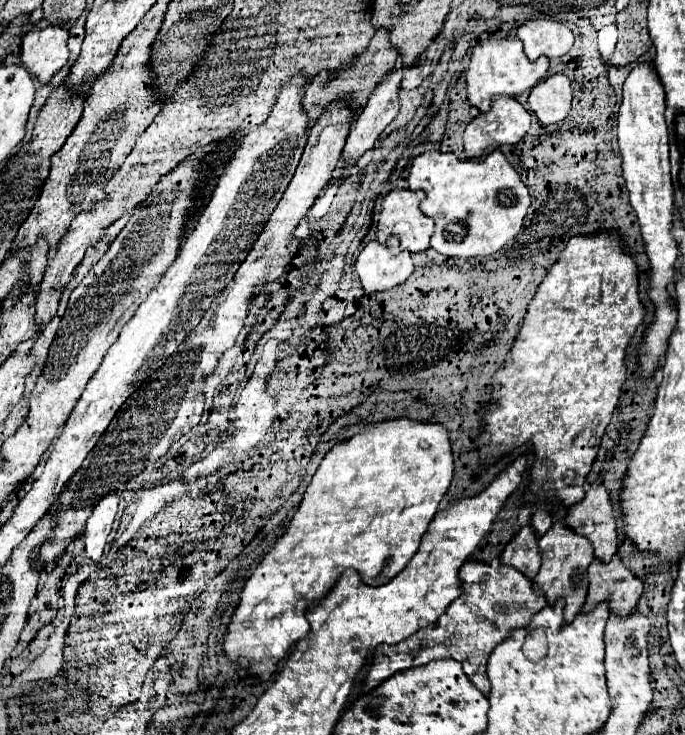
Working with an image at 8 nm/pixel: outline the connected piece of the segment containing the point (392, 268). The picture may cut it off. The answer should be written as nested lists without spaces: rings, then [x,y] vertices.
[[[393,237],[385,245],[369,241],[357,257],[357,273],[367,293],[397,287],[413,273],[413,259],[409,251],[399,249]]]

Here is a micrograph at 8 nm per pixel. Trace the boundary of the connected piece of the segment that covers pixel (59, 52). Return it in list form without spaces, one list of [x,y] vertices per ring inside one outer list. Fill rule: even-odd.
[[[49,25],[29,31],[21,45],[21,63],[41,83],[49,79],[69,61],[69,31],[63,25]]]

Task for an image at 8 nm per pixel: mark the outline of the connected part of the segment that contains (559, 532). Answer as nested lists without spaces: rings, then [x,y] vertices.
[[[559,521],[539,539],[539,553],[541,553],[543,561],[541,561],[541,569],[539,569],[537,577],[533,579],[533,583],[535,583],[535,587],[539,587],[539,591],[543,591],[549,605],[557,599],[565,599],[563,617],[567,619],[567,623],[571,623],[571,619],[575,619],[575,615],[581,611],[581,607],[587,599],[587,585],[589,585],[587,567],[595,559],[593,547],[587,537],[577,535],[575,531],[565,527],[563,521]]]

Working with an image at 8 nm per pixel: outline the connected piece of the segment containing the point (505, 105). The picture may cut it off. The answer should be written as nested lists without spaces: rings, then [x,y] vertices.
[[[495,97],[487,113],[477,115],[465,129],[465,157],[477,159],[491,145],[519,143],[529,131],[531,115],[513,97]]]

